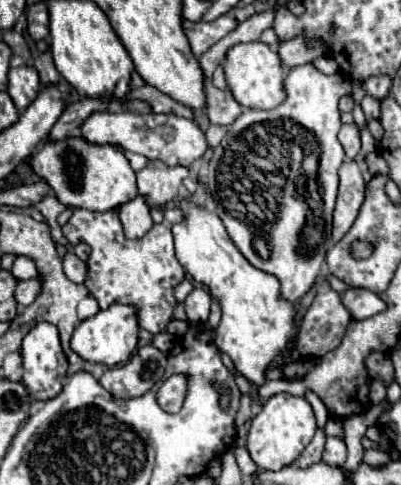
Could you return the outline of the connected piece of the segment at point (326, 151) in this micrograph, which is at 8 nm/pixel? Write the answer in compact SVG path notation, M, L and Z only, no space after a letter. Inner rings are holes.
M306 63L300 67L290 69L284 79L286 99L270 109L248 109L244 111L238 121L234 121L228 129L228 135L220 143L220 151L214 153L208 165L208 179L210 179L210 193L216 199L218 217L222 219L230 239L238 247L238 251L260 271L274 275L280 281L280 297L296 303L302 299L310 287L314 285L316 275L320 273L320 265L326 259L326 249L330 245L332 233L332 211L338 191L338 169L344 161L344 149L338 141L340 131L340 111L338 101L344 95L352 95L352 85L342 75L324 75L314 65ZM308 153L318 155L318 193L322 199L320 215L304 201L296 197L296 179L300 175L302 159Z

